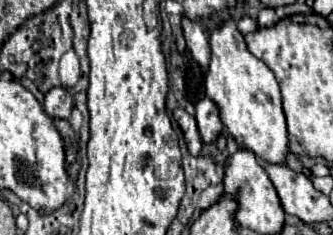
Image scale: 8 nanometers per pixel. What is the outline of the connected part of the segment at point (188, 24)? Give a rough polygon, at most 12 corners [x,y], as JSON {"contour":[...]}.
{"contour":[[183,17],[191,57],[205,69],[211,59],[201,23]]}

